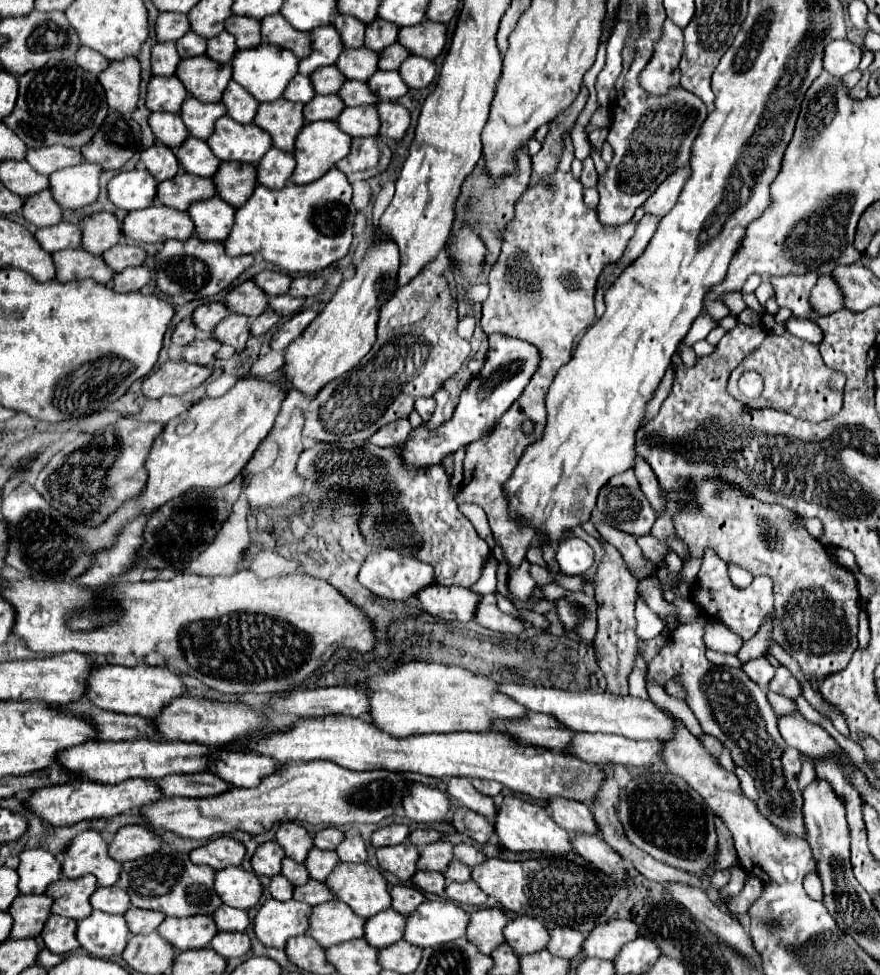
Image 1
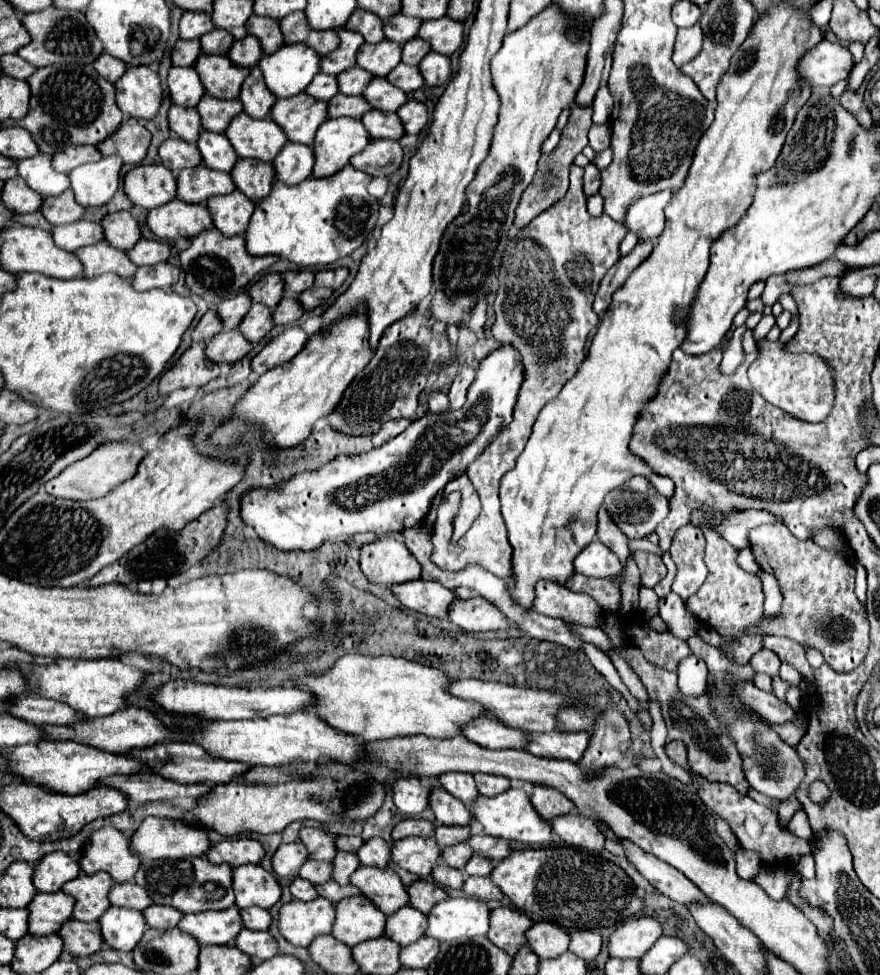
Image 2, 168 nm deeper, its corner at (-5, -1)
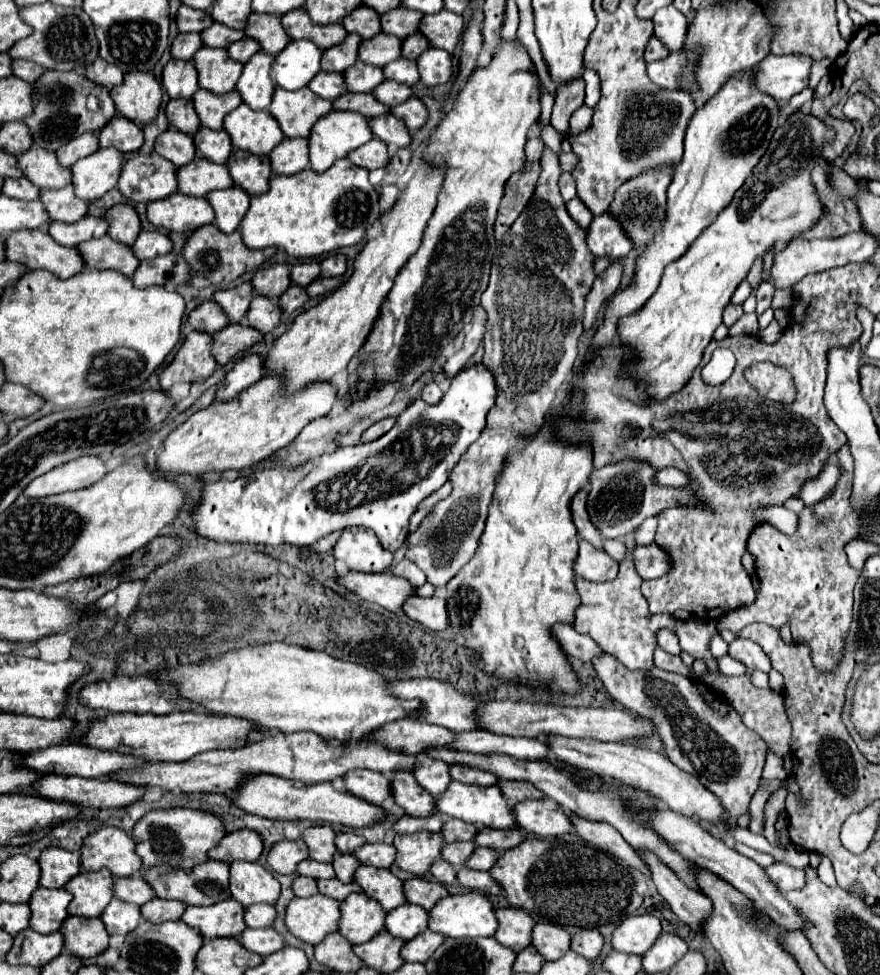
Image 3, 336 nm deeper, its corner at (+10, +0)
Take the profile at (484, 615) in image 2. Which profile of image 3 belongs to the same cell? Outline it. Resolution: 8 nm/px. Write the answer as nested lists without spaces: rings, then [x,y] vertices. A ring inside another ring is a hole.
[[[412,597],[404,603],[404,613],[432,631],[444,631],[450,627],[450,615],[446,599],[440,597]]]

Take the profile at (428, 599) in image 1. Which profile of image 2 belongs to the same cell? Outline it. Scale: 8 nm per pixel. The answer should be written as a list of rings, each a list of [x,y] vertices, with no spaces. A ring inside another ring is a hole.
[[[411,580],[409,584],[395,584],[391,588],[393,596],[407,608],[425,616],[447,618],[451,600],[455,600],[449,588],[443,588],[433,580]]]

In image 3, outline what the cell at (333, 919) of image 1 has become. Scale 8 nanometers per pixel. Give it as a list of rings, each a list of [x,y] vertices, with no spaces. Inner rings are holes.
[[[352,893],[340,903],[338,933],[352,945],[370,941],[384,929],[384,909],[364,893]]]

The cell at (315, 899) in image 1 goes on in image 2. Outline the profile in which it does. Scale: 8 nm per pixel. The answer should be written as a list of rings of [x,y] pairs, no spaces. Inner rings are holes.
[[[329,880],[329,882],[325,882],[325,884],[319,884],[319,886],[317,886],[317,892],[337,904],[337,902],[343,900],[343,898],[349,898],[349,896],[359,894],[359,888],[355,888],[355,886],[351,886],[351,884],[349,884],[349,886],[337,886],[335,880]]]

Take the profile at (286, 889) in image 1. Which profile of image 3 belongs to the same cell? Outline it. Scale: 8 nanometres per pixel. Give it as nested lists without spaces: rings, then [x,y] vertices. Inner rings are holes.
[[[296,877],[296,881],[292,883],[292,893],[296,897],[310,897],[310,895],[318,893],[316,891],[316,879],[312,879],[312,877]]]

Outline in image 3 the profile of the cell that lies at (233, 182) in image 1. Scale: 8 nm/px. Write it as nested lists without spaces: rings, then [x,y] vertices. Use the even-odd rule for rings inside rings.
[[[232,151],[226,165],[234,185],[244,189],[248,195],[262,195],[268,191],[268,179],[272,175],[268,157],[248,155],[248,151]]]

